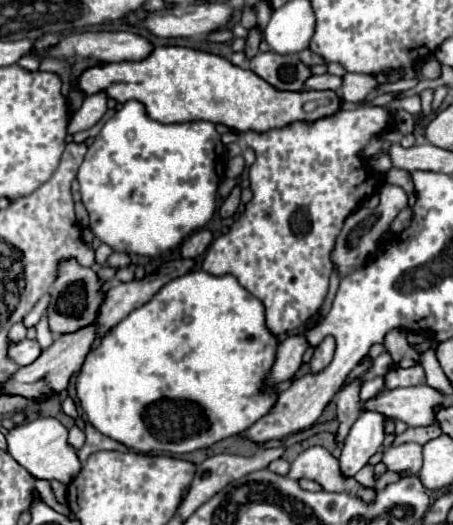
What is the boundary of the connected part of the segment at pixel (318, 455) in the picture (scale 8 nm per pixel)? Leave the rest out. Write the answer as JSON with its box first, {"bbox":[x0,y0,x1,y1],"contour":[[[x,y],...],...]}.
{"bbox":[288,447,374,501],"contour":[[[310,447],[296,457],[288,473],[290,479],[312,479],[322,485],[324,491],[344,491],[348,495],[358,495],[362,501],[374,501],[374,489],[360,485],[354,477],[346,477],[340,471],[338,459],[332,457],[324,447]]]}

